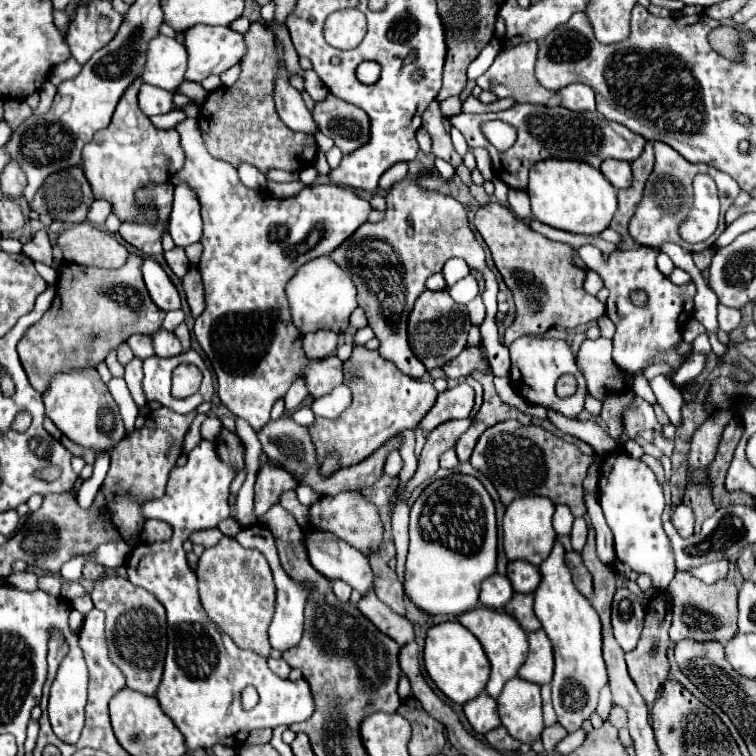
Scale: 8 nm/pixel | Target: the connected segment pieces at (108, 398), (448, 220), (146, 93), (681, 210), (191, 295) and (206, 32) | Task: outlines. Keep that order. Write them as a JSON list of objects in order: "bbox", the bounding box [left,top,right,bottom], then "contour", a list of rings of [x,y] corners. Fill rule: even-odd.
[{"bbox":[43,370,125,454],"contour":[[[73,370],[67,374],[55,374],[49,390],[43,392],[47,416],[53,424],[75,444],[89,448],[97,454],[111,452],[117,442],[125,438],[125,426],[117,408],[117,402],[101,382],[97,370]]]},{"bbox":[329,170,511,378],"contour":[[[421,170],[411,178],[397,182],[397,186],[393,186],[387,192],[385,218],[377,224],[361,224],[357,232],[349,236],[341,246],[337,246],[329,256],[355,282],[357,302],[365,310],[369,326],[381,342],[379,354],[411,378],[421,378],[427,372],[425,366],[421,366],[421,362],[415,358],[407,342],[407,320],[413,310],[413,302],[417,300],[417,294],[425,290],[425,280],[431,274],[439,272],[445,260],[461,256],[470,269],[482,274],[485,281],[482,300],[486,307],[486,318],[493,318],[493,321],[484,321],[480,333],[492,372],[494,376],[508,376],[511,366],[510,354],[508,347],[499,340],[495,322],[499,292],[497,279],[487,266],[483,248],[479,246],[469,228],[465,206],[451,196],[419,186],[419,180],[423,180],[431,172],[433,170]]]},{"bbox":[139,84,175,116],"contour":[[[141,84],[141,90],[139,90],[139,108],[147,116],[165,114],[165,112],[175,108],[173,106],[173,94],[169,94],[169,90],[161,90],[159,86]]]},{"bbox":[629,142,739,252],"contour":[[[653,142],[653,150],[655,150],[655,168],[645,184],[645,192],[643,192],[643,200],[641,204],[637,206],[637,212],[629,224],[629,234],[633,236],[633,240],[637,244],[643,244],[643,246],[649,246],[649,248],[659,248],[663,242],[675,242],[679,246],[683,246],[685,250],[689,252],[701,252],[705,248],[711,248],[713,242],[717,240],[717,236],[723,232],[725,228],[725,212],[727,208],[731,206],[731,202],[737,198],[739,194],[739,186],[737,182],[733,182],[731,176],[707,166],[707,164],[691,164],[687,162],[679,152],[675,152],[671,146],[663,144],[663,142]],[[697,172],[707,172],[711,174],[711,178],[717,182],[717,188],[719,188],[719,194],[721,194],[721,220],[719,220],[719,228],[717,232],[713,234],[713,238],[701,242],[701,244],[687,244],[679,238],[677,234],[677,226],[679,222],[687,216],[689,208],[691,208],[691,202],[693,202],[693,190],[691,190],[691,178],[697,174]]]},{"bbox":[183,268,205,318],"contour":[[[191,268],[185,278],[183,278],[183,290],[187,296],[187,304],[191,308],[193,318],[197,318],[203,308],[205,308],[205,298],[203,298],[203,286],[201,286],[201,274],[197,268]]]},{"bbox":[183,26,245,84],"contour":[[[193,26],[187,32],[183,32],[183,36],[185,36],[187,54],[189,54],[185,80],[197,82],[197,84],[201,84],[211,74],[221,74],[227,68],[235,66],[245,54],[243,34],[237,34],[227,26]]]}]

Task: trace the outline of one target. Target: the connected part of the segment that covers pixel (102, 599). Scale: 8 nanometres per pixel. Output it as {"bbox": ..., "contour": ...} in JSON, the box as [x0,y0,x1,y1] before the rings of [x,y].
{"bbox":[93,576,167,696],"contour":[[[105,576],[93,582],[93,604],[107,616],[105,638],[109,658],[115,666],[119,666],[119,670],[123,670],[127,686],[141,694],[155,696],[161,682],[167,648],[167,620],[163,604],[151,592],[133,586],[127,578],[121,576]]]}

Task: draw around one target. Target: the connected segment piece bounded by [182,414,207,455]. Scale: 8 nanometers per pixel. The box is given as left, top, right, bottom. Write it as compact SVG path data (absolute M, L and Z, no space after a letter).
M206 414L196 416L184 437L182 453L187 455L202 440L200 427L206 418Z

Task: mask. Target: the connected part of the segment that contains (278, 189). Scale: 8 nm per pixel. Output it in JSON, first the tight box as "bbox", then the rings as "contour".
{"bbox":[267,182,305,198],"contour":[[[269,182],[267,188],[275,198],[291,198],[295,194],[301,192],[305,184],[303,182],[287,182],[287,184],[279,184],[279,182]]]}

